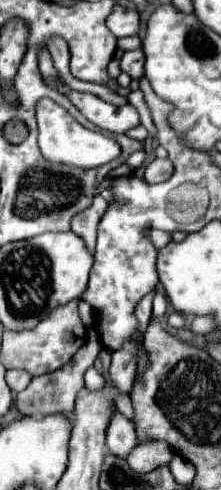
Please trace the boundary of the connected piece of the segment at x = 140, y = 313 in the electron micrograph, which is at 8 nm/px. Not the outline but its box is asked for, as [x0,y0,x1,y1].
[135,291,155,331]

